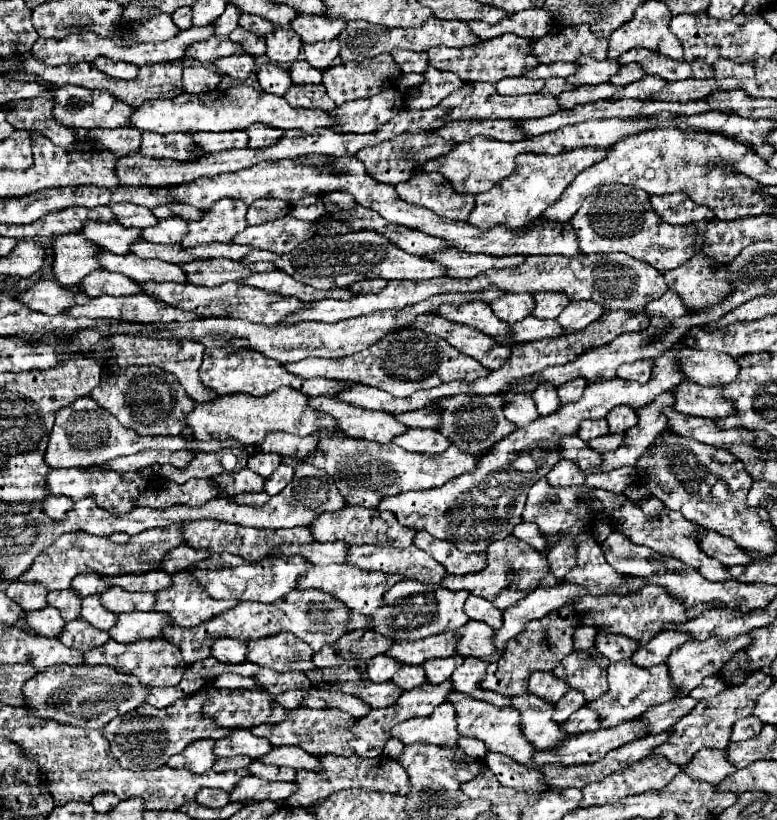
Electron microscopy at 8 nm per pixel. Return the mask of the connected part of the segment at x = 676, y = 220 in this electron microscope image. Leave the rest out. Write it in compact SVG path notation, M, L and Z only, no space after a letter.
M669 194L665 196L653 196L653 210L671 224L687 224L687 222L697 222L701 218L713 220L713 212L707 210L707 206L699 206L691 202L685 194Z

